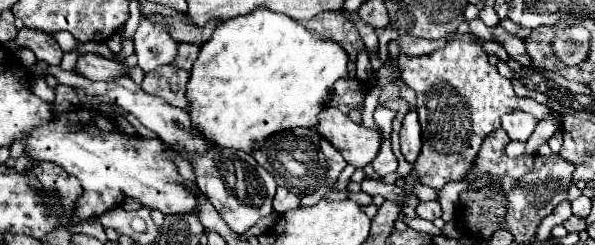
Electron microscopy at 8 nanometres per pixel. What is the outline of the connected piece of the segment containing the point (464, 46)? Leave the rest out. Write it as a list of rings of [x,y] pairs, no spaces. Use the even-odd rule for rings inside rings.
[[[448,34],[448,38],[452,38],[446,48],[432,52],[428,56],[400,56],[398,58],[398,68],[400,68],[400,80],[414,88],[416,96],[418,96],[418,116],[420,116],[420,126],[422,126],[422,150],[420,156],[414,162],[414,172],[418,174],[418,182],[426,184],[430,188],[444,188],[444,184],[448,182],[456,182],[456,180],[464,180],[470,174],[474,156],[478,156],[480,152],[480,144],[486,136],[490,136],[492,132],[496,132],[500,128],[500,118],[506,112],[528,112],[532,114],[538,122],[550,118],[552,110],[546,108],[544,104],[538,104],[534,100],[520,100],[508,78],[502,78],[496,70],[496,66],[492,66],[488,62],[486,52],[482,50],[480,44],[470,42],[470,34],[464,36],[456,36],[456,34]]]

